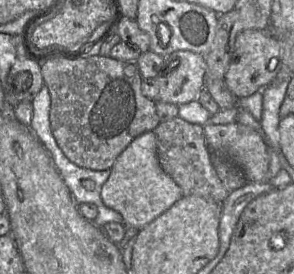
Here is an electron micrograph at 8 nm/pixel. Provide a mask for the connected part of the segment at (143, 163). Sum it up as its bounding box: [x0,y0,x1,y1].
[100,131,184,230]

